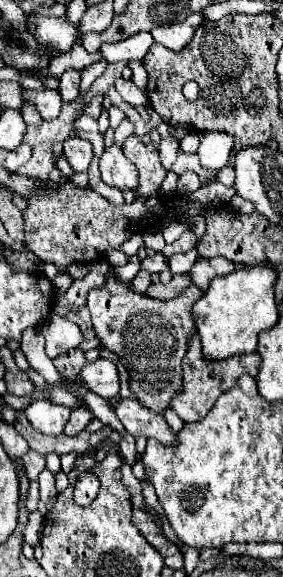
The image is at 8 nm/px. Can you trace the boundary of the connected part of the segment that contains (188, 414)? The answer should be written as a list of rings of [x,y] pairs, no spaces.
[[[197,331],[187,339],[187,353],[183,357],[183,389],[181,393],[177,393],[171,399],[171,409],[185,421],[185,423],[195,423],[199,419],[203,419],[211,407],[215,405],[215,401],[219,399],[219,395],[223,395],[225,391],[229,391],[237,377],[241,377],[243,373],[249,375],[257,375],[259,367],[261,367],[261,355],[259,353],[249,353],[249,355],[233,355],[229,359],[223,361],[211,361],[201,353],[201,339],[197,335]]]

